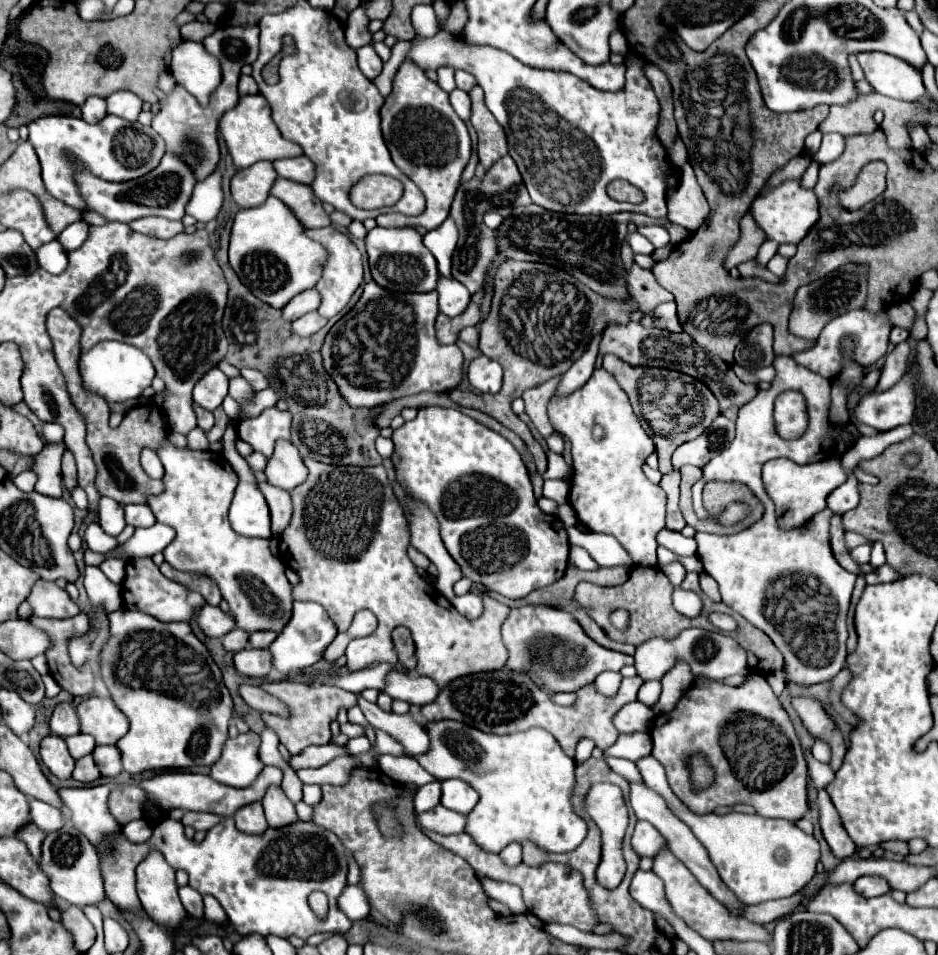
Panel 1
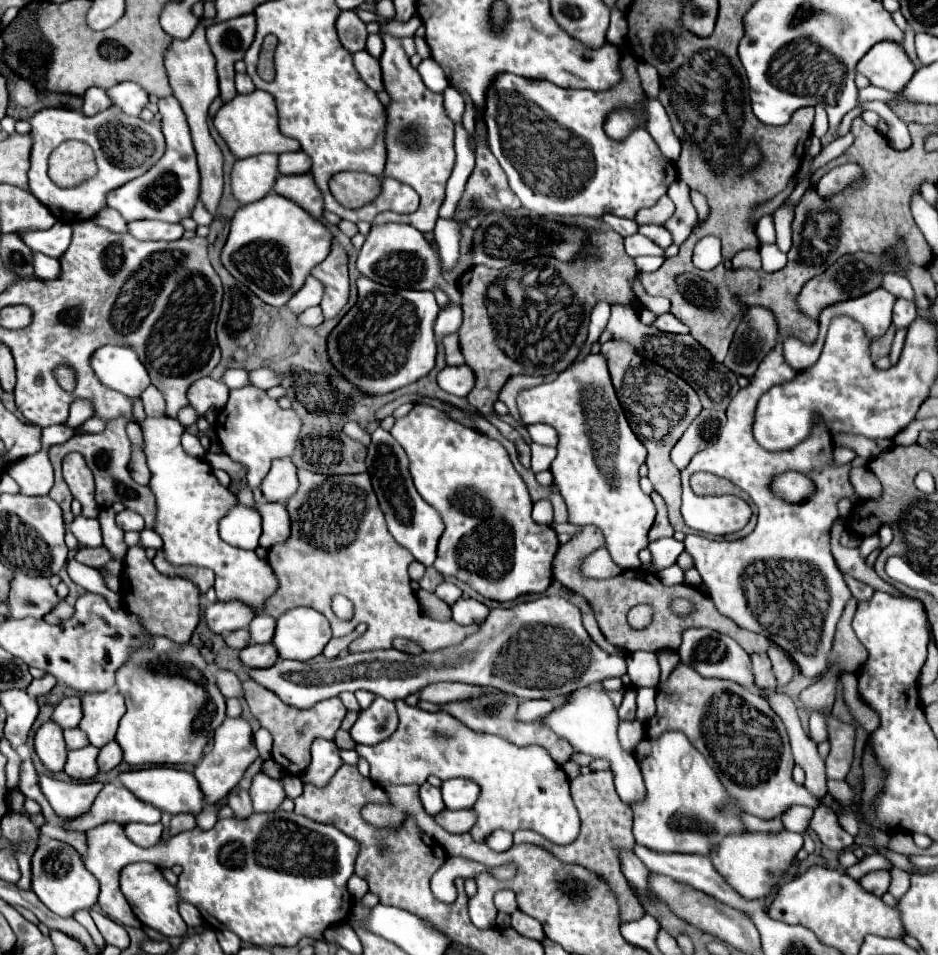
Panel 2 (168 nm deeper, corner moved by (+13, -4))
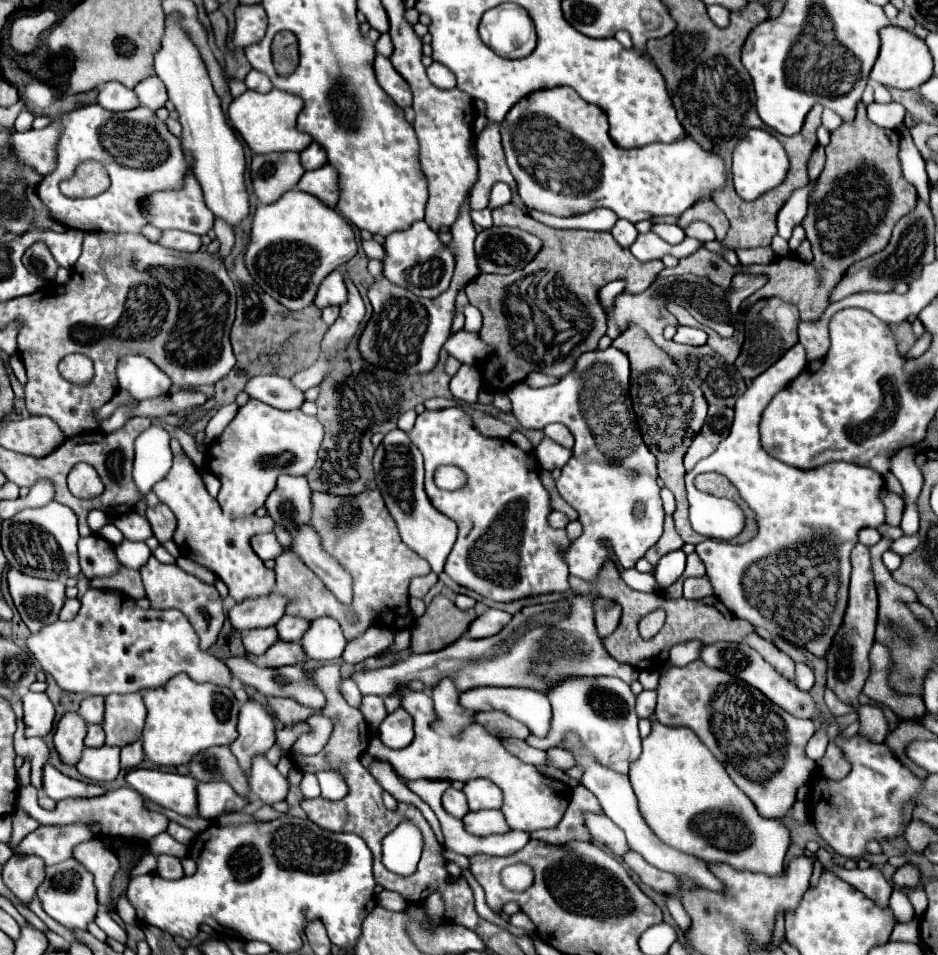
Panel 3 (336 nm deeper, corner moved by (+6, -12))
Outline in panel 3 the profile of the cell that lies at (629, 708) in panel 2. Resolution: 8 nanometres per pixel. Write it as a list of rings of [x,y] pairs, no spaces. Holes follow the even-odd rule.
[[[644,690],[636,698],[636,712],[638,718],[650,718],[656,708],[656,690]]]

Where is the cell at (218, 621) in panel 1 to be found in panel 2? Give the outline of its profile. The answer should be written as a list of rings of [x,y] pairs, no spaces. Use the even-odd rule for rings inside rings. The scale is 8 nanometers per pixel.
[[[215,602],[209,608],[205,608],[205,622],[207,628],[215,634],[229,634],[239,628],[247,628],[253,620],[255,612],[245,606],[243,602]]]

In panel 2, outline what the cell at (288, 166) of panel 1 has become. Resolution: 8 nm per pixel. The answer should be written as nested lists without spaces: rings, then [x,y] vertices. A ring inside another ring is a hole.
[[[301,150],[279,156],[279,174],[281,176],[299,176],[299,174],[307,174],[309,170],[311,170],[311,160]]]

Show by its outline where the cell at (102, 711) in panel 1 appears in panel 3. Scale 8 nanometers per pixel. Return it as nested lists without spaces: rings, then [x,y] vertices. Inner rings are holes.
[[[142,692],[106,696],[106,716],[104,716],[106,744],[124,746],[140,740],[144,720],[146,708]]]

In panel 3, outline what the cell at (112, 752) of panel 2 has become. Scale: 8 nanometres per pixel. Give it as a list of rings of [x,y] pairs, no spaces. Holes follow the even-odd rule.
[[[140,740],[134,742],[134,744],[128,744],[122,748],[122,768],[136,768],[142,760],[144,760],[144,750],[142,750],[142,744]]]

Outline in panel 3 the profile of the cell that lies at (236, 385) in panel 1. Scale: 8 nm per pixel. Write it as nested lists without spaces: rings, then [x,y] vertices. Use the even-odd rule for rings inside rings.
[[[260,400],[244,404],[228,428],[208,446],[206,466],[220,480],[218,502],[226,516],[254,514],[276,486],[280,474],[306,476],[316,460],[324,438],[322,424],[302,410],[278,410]]]

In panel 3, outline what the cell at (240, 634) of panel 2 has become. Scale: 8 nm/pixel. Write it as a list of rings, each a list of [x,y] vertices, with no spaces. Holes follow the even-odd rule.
[[[268,626],[268,628],[254,628],[244,632],[244,646],[250,654],[262,656],[274,642],[278,642],[278,632],[276,626]]]

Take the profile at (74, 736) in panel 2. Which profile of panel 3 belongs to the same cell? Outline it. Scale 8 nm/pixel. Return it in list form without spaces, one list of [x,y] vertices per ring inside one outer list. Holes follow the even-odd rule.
[[[90,724],[88,726],[88,736],[86,736],[86,746],[100,746],[100,744],[104,744],[104,728],[102,728],[102,724]]]

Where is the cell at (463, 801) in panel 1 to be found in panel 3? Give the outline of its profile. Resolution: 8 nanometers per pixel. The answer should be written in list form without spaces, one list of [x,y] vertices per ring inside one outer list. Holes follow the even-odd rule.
[[[476,778],[466,782],[464,794],[468,798],[470,810],[502,808],[502,790],[488,778]]]

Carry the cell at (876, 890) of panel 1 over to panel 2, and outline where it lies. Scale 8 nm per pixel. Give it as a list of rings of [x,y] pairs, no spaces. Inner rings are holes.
[[[877,870],[869,872],[863,878],[859,878],[859,886],[875,896],[883,896],[889,888],[889,872],[887,870]]]

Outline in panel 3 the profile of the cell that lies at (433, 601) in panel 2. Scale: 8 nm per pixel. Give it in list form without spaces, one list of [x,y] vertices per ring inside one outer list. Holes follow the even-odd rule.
[[[436,596],[426,614],[414,620],[414,626],[410,628],[410,648],[416,654],[442,650],[466,634],[476,616],[474,610],[460,610],[446,596]]]

